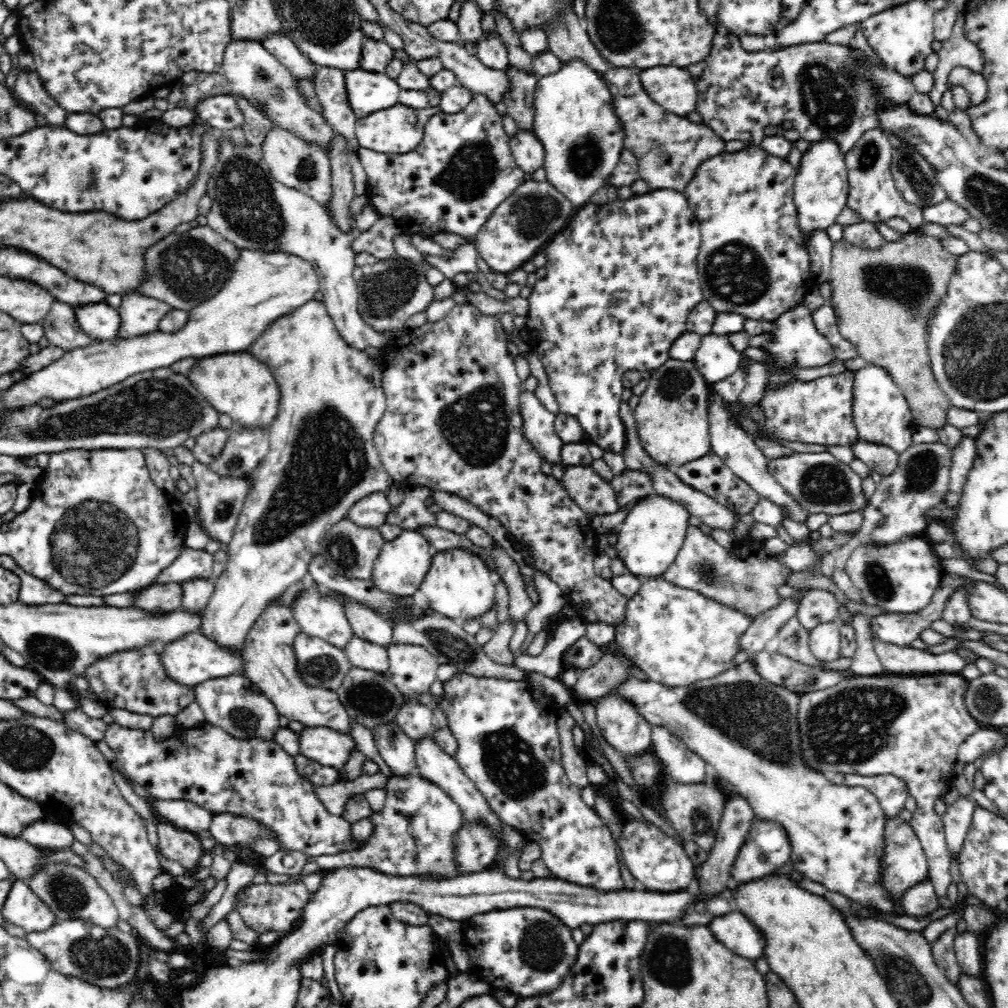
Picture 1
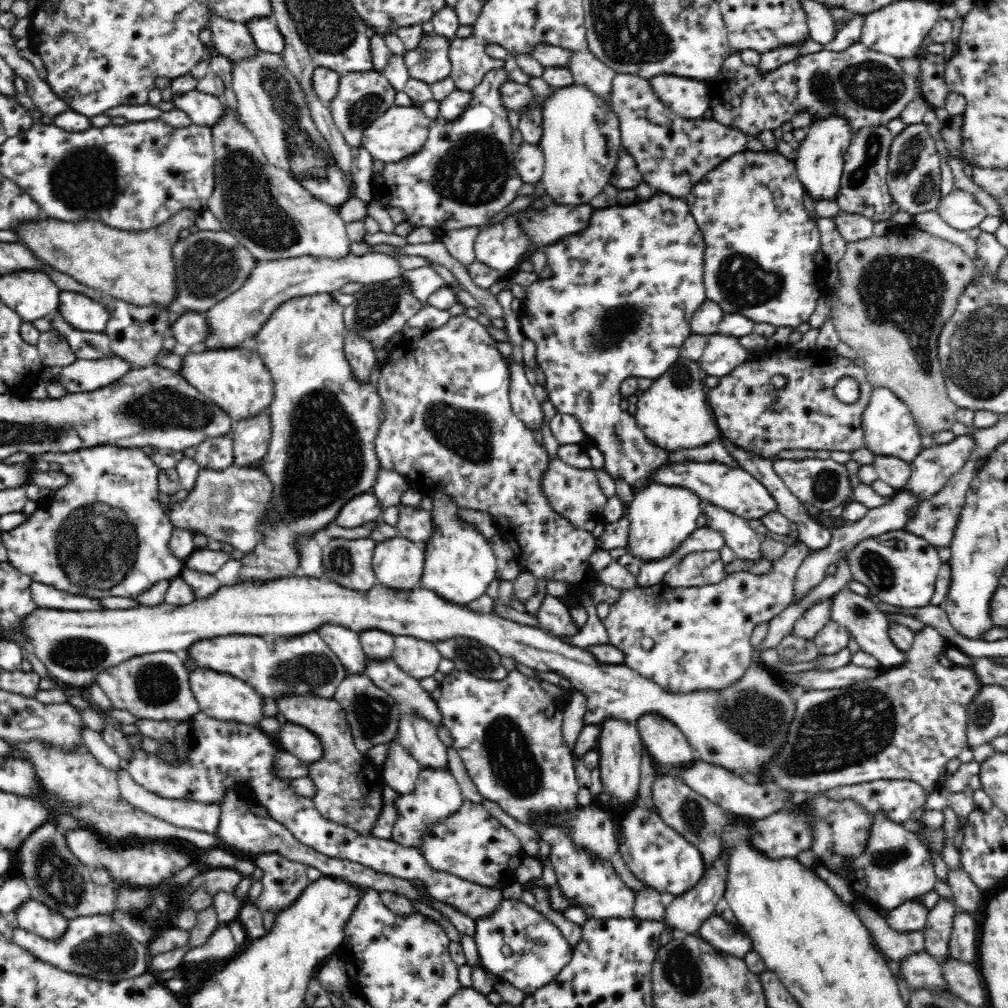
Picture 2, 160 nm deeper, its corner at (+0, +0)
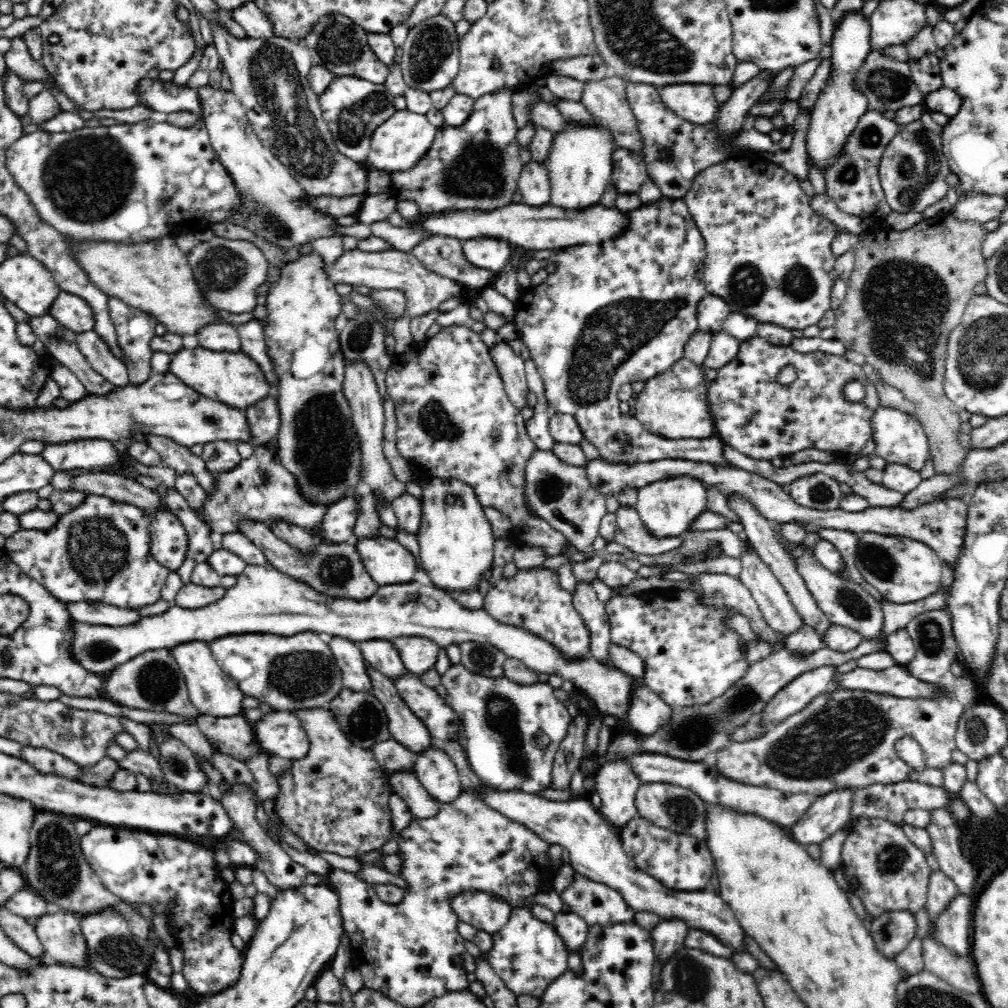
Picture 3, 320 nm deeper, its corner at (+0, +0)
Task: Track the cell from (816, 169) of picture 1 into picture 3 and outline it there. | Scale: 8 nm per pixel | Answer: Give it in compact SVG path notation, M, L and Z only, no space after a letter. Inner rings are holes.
M861 10L843 14L841 20L835 25L831 48L830 74L825 82L826 86L814 102L811 110L811 123L807 135L804 136L806 147L808 147L808 157L822 171L832 164L832 159L841 152L860 117L869 111L868 97L856 87L856 80L860 76L861 66L874 52L870 18L865 17Z

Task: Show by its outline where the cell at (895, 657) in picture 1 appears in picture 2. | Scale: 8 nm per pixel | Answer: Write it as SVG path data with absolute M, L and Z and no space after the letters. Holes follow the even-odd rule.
M846 587L838 590L829 600L831 620L846 628L862 651L871 654L880 661L882 669L899 667L901 664L904 664L907 652L900 651L892 643L889 636L890 626L886 615L877 607L872 598L862 596Z

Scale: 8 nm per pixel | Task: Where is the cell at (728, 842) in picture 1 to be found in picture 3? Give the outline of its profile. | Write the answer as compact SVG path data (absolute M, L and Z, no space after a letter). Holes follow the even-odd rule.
M661 920L653 929L652 947L656 961L664 966L665 962L683 947L684 938L691 928L680 920Z

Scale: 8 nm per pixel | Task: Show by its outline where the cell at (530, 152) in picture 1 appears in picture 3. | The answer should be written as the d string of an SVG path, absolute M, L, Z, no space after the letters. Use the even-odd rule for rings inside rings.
M530 162L523 166L517 182L518 200L528 206L541 207L551 204L549 170L542 163Z

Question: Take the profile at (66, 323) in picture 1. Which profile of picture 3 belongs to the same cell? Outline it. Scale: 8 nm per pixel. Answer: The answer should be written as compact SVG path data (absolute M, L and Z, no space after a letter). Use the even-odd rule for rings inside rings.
M94 329L77 333L77 345L93 369L108 379L115 387L130 385L128 367L114 357L108 345Z

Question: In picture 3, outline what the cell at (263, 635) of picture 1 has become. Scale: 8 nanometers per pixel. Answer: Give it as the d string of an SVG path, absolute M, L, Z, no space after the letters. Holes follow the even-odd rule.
M309 708L297 710L294 713L300 719L304 730L307 732L308 738L310 739L310 746L308 754L304 756L304 758L292 761L290 769L285 769L277 777L278 796L273 799L274 810L282 824L284 824L290 832L296 834L296 836L304 842L307 848L314 853L331 852L332 854L342 856L342 858L354 858L358 860L362 855L367 855L372 851L378 851L380 847L388 842L388 840L394 839L398 835L398 832L393 831L392 815L389 805L389 798L393 792L389 785L389 775L377 764L371 749L364 749L348 739L344 732L342 732L342 729L340 729L340 725L336 722L336 719L334 719L334 715L332 715L332 711L330 711L329 708Z

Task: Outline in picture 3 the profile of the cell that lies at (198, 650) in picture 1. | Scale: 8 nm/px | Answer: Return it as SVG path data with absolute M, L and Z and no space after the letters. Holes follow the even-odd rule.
M302 632L297 633L293 636L279 636L275 633L249 633L249 634L236 634L226 637L221 637L220 639L211 641L209 643L212 654L214 655L214 660L218 662L221 666L223 671L226 674L230 675L232 680L236 681L236 684L240 691L242 691L245 696L253 696L255 699L261 702L266 702L266 704L270 704L272 709L282 711L297 711L297 710L304 710L309 708L328 708L329 702L334 700L343 688L343 682L341 677L341 668L338 666L337 660L333 655L332 649L329 647L329 644L326 644L324 640L320 640L320 636L314 632Z

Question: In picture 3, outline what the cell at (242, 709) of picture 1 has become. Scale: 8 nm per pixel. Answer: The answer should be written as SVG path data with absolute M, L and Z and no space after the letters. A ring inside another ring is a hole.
M194 640L182 644L176 644L169 649L170 654L175 658L177 666L180 667L181 674L184 675L190 700L196 710L202 715L217 717L229 717L240 715L242 708L242 698L245 694L240 691L236 681L226 674L221 666L214 660L210 645L206 641Z

